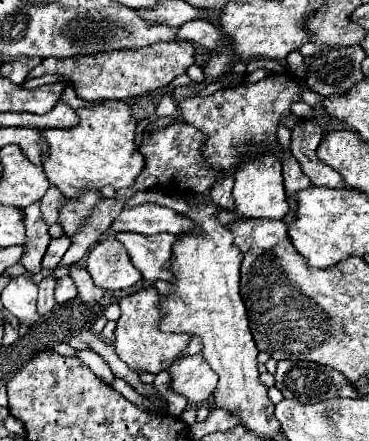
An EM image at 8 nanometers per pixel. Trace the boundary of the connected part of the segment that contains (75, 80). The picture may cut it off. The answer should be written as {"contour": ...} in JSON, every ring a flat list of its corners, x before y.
{"contour":[[172,40,150,44,148,48,130,48,116,52,98,52,88,56,72,58,44,58,36,68,30,70,30,78,44,74,58,74,64,80,70,80,78,98,96,102,96,100,124,100,132,96,142,96,150,90,164,88,170,84,172,76,184,74,188,66,194,64,194,48,186,40]]}

